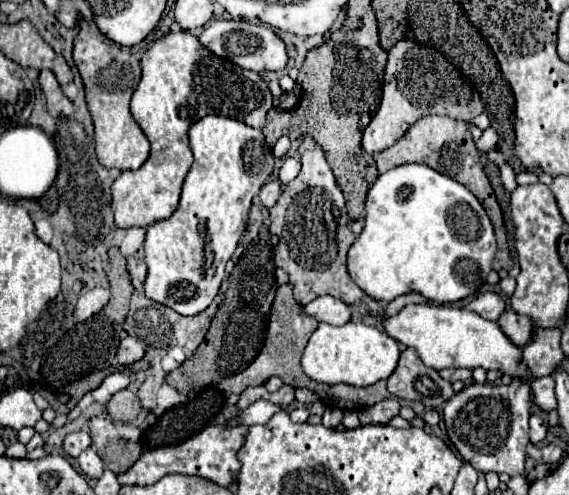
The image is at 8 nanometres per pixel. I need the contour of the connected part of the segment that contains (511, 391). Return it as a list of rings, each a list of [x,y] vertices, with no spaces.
[[[513,379],[511,385],[493,385],[491,395],[489,383],[473,383],[445,403],[443,419],[451,443],[467,463],[481,473],[495,471],[513,477],[525,471],[525,447],[529,445],[529,405],[531,389],[521,379]]]

